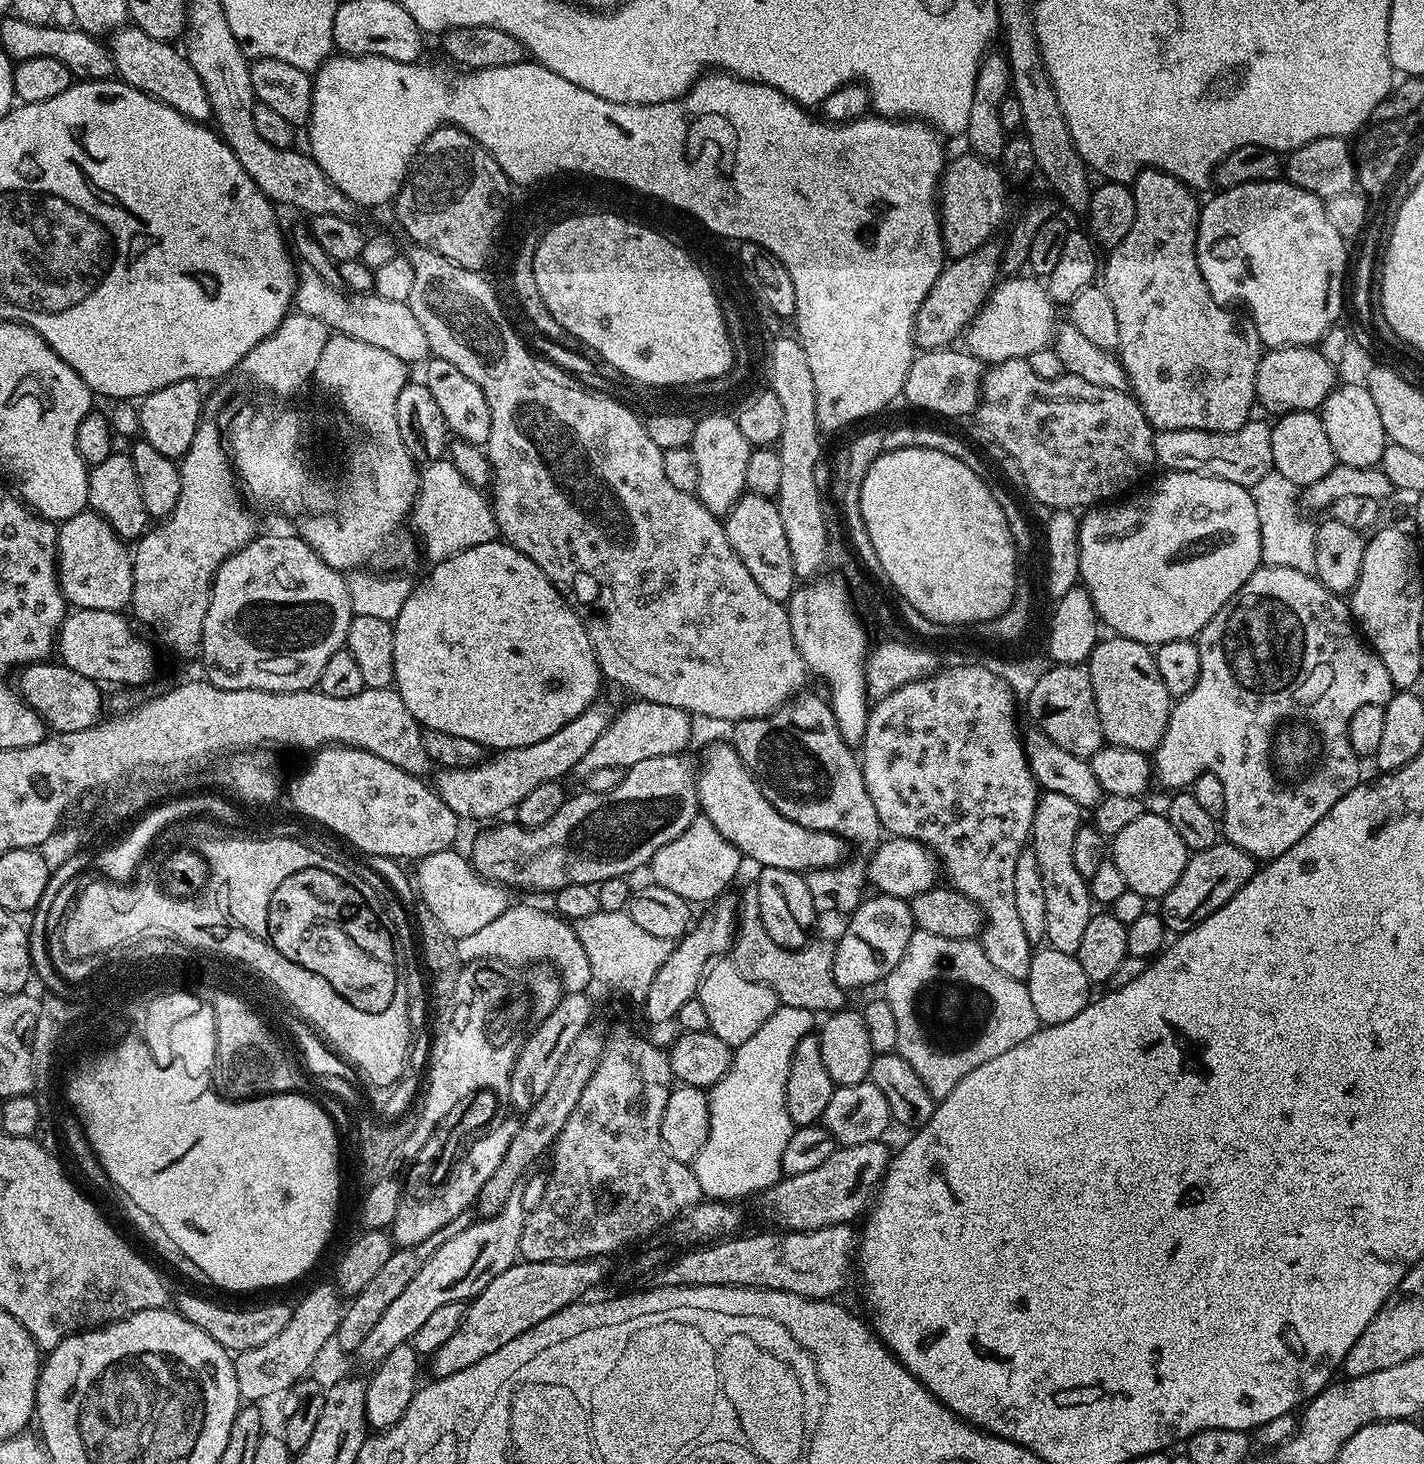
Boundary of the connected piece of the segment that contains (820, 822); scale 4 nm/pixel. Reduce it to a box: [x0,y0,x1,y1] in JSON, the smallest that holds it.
[731,695,882,842]

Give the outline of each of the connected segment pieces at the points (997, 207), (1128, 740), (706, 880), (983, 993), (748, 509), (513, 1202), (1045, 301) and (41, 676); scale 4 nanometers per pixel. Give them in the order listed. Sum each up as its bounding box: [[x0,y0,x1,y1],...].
[[942,155,1008,258],[1086,634,1174,753],[650,814,740,906],[882,930,1041,1101],[723,494,798,602],[354,1194,526,1366],[963,279,1058,366],[18,662,102,732]]

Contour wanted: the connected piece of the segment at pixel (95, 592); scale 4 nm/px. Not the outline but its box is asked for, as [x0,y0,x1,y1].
[56,510,132,609]

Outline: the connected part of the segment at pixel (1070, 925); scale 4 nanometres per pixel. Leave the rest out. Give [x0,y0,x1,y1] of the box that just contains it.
[1030,792,1094,956]

